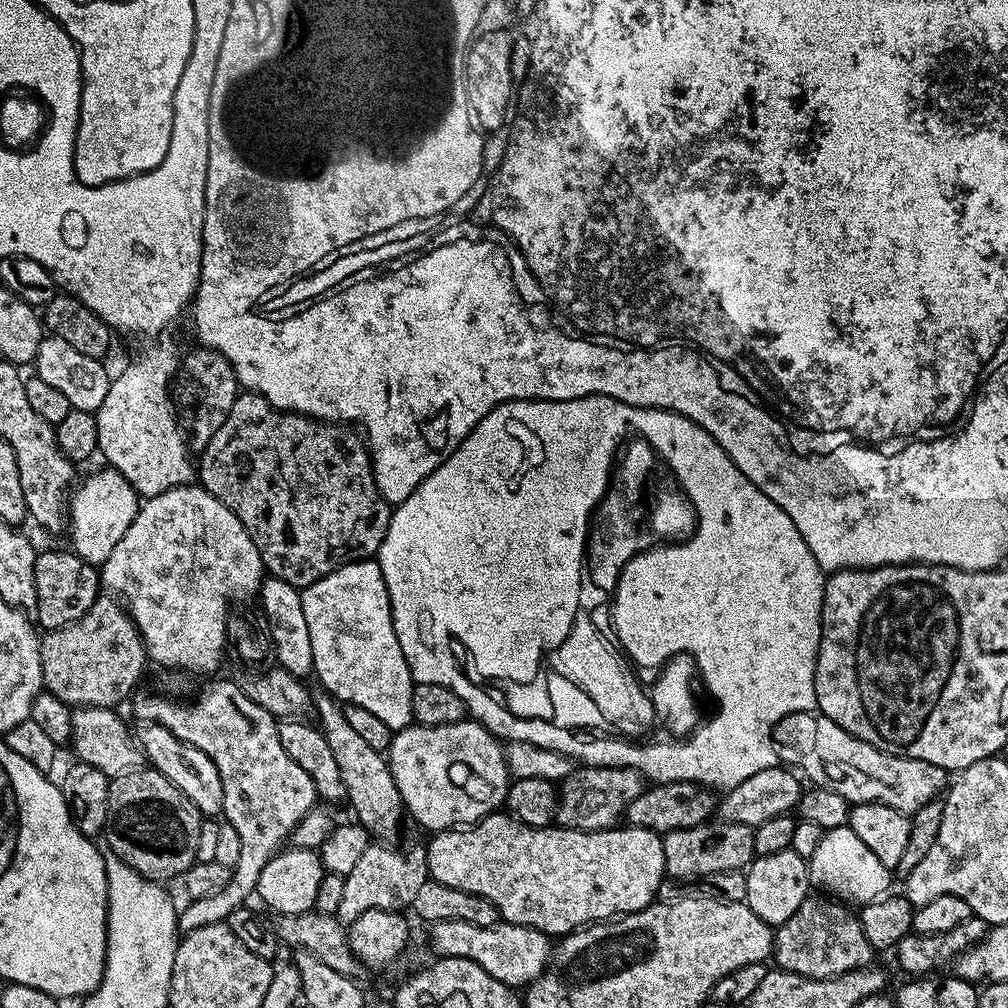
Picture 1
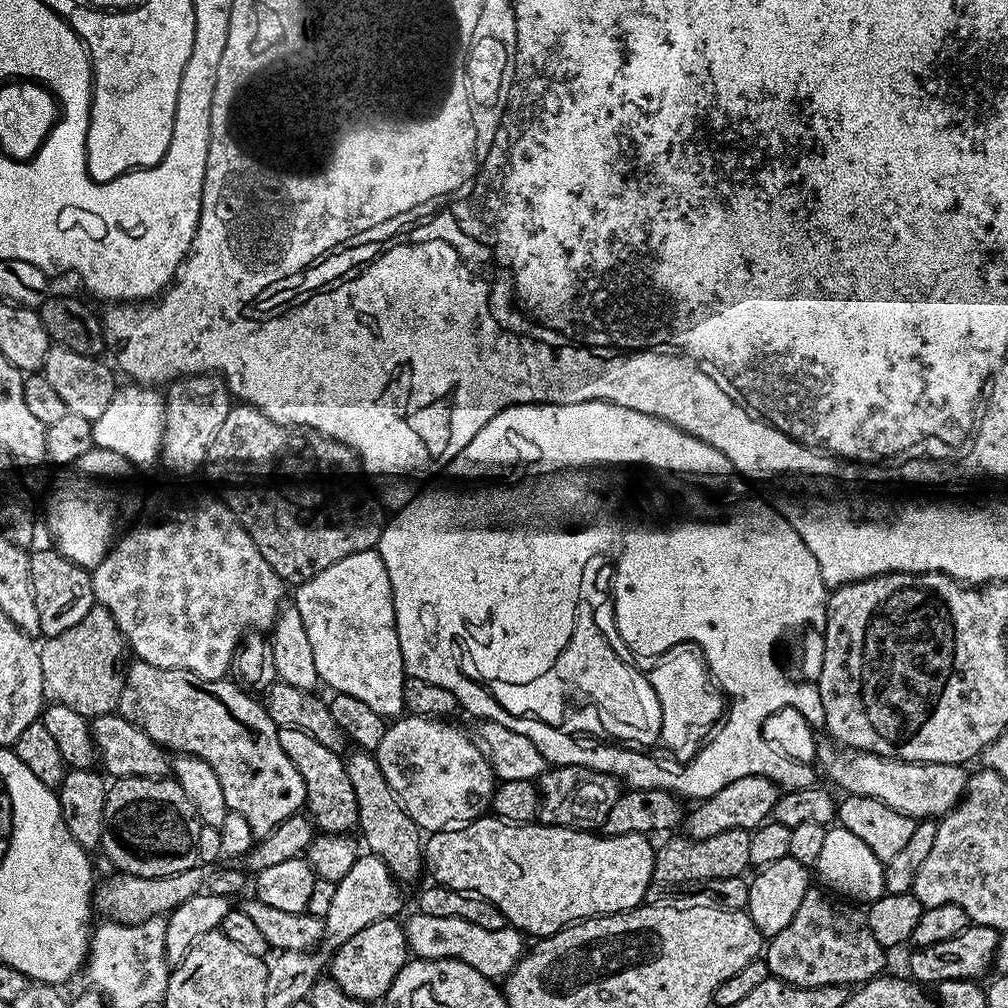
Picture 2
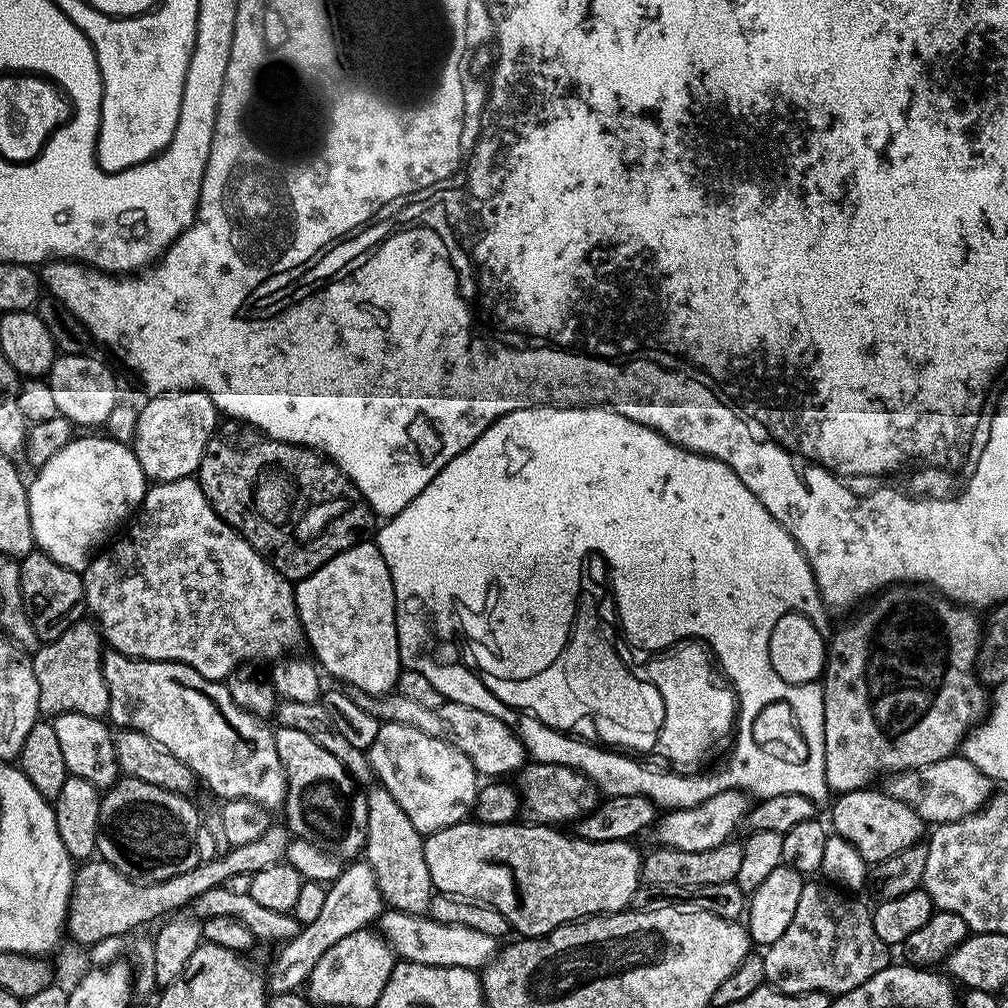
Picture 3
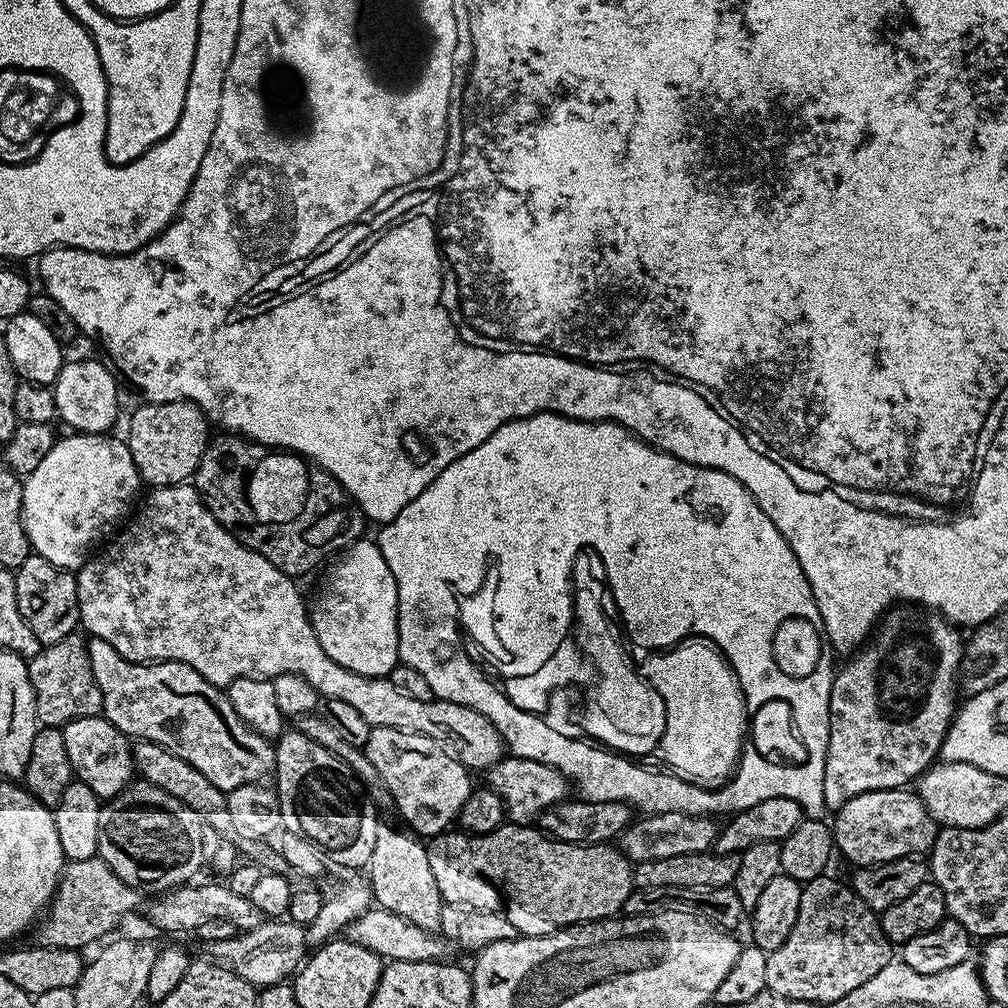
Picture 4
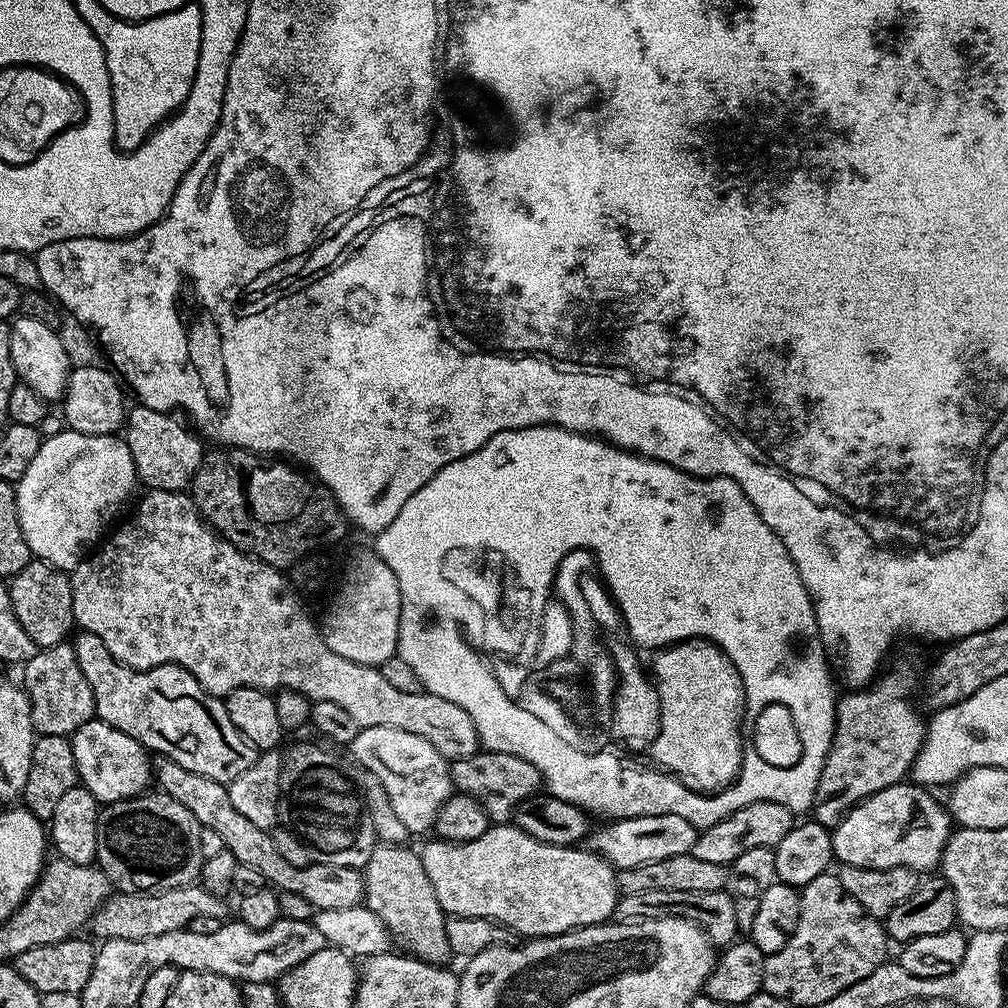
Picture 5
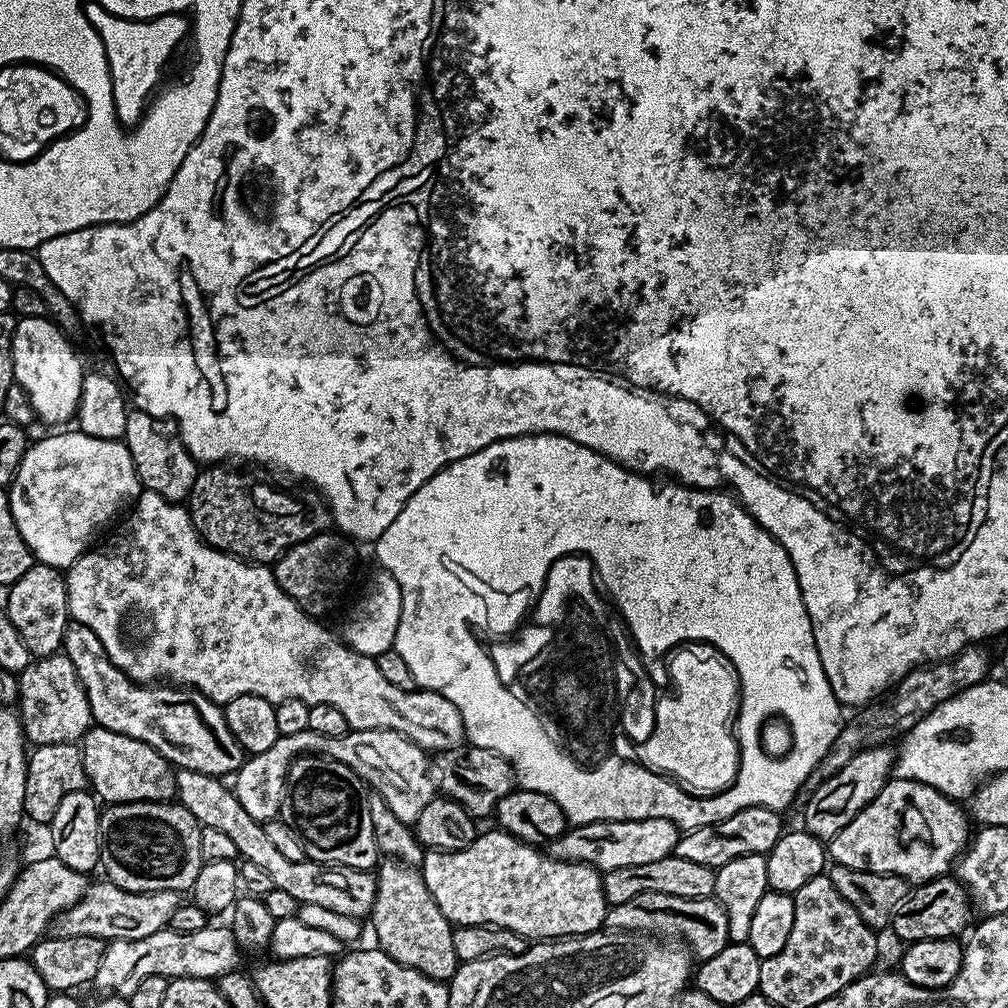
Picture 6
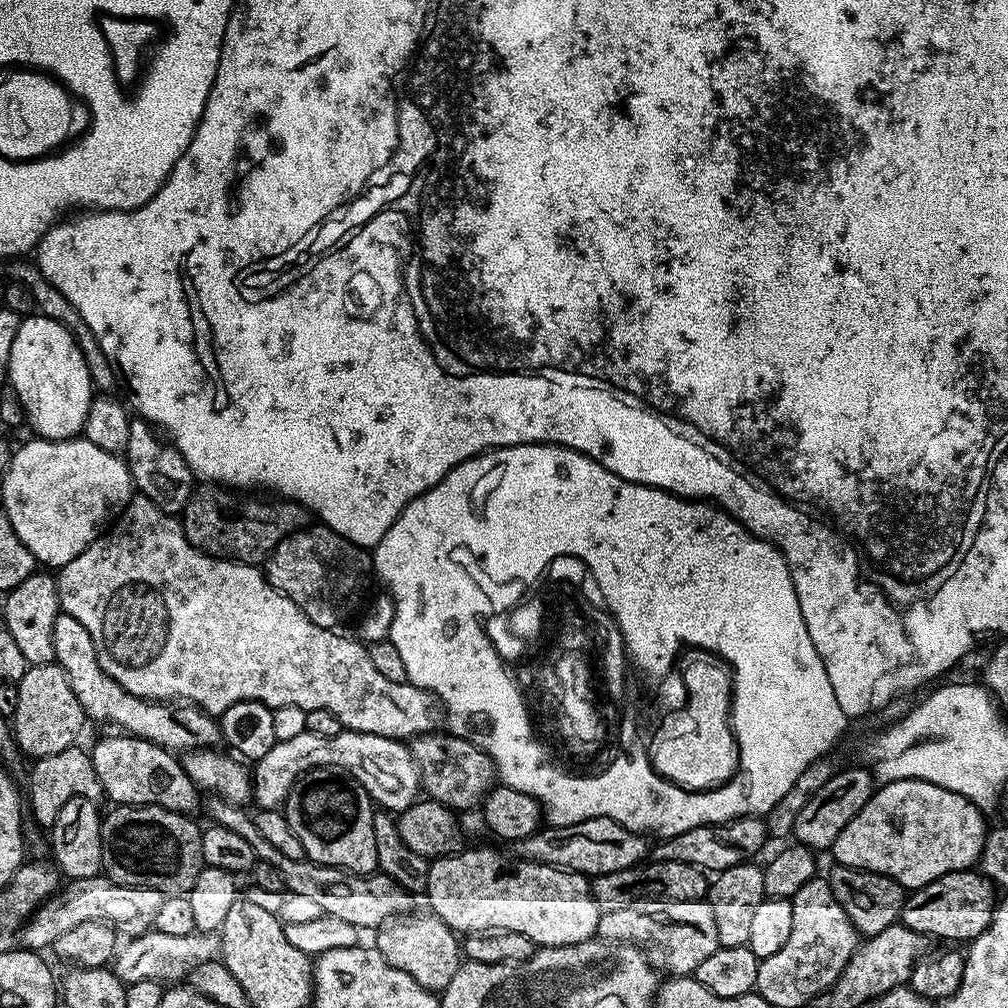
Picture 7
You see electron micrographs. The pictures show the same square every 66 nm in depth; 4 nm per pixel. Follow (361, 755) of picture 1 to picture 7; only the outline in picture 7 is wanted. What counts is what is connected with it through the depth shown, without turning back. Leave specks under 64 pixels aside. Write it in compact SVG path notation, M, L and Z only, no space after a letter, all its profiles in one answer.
M431 910L397 915L375 929L375 948L380 951L382 958L390 962L398 970L403 970L426 990L437 994L450 986L454 974L458 974L462 963L462 944L457 933L452 931L442 918L438 918Z

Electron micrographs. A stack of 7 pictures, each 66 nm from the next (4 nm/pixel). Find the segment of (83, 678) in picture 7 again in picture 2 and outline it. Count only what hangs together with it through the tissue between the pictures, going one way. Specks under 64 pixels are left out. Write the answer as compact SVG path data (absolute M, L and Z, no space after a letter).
M133 659L131 663L124 672L119 715L125 716L147 736L154 738L161 748L173 748L173 753L196 756L212 766L225 794L228 811L242 814L242 818L250 822L253 837L268 836L279 824L305 807L306 786L302 776L298 774L294 762L286 758L282 742L278 742L280 729L270 722L270 714L266 714L263 703L255 695L245 692L239 684L228 678L207 680L186 670L150 666L145 660Z

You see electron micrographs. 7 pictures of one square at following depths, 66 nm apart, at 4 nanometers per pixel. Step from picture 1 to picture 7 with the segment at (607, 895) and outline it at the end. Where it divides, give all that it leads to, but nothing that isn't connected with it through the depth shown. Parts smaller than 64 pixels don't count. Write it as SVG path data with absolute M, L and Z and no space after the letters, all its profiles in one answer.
M470 848L457 852L455 856L442 856L433 859L428 865L427 907L435 916L442 918L442 922L446 922L446 926L450 926L453 932L457 934L494 931L517 932L518 934L526 934L526 938L530 938L537 946L542 948L574 946L578 942L586 942L596 936L601 911L592 893L589 877L584 876L581 872L569 872L567 868L552 868L549 864L536 864L533 860L521 860L519 858L513 858L511 855L509 855L510 857L503 856L502 853L495 852L492 848Z

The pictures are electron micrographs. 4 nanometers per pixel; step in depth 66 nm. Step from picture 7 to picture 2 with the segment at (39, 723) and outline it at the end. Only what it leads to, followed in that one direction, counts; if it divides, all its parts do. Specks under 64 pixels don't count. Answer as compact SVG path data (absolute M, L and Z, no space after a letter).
M94 606L82 622L70 626L70 630L62 630L62 634L47 637L43 642L45 644L41 643L39 650L45 701L68 706L85 718L105 716L119 709L126 645L108 610Z

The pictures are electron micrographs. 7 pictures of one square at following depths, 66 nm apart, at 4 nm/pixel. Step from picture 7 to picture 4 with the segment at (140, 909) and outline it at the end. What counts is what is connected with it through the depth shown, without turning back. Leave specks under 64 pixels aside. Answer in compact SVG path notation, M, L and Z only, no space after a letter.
M189 882L179 888L173 888L157 895L156 900L148 908L148 920L160 932L188 932L195 933L198 926L213 918L222 918L226 922L234 922L236 929L248 932L252 928L265 923L266 917L250 902L248 896L234 894L227 883L196 884Z

